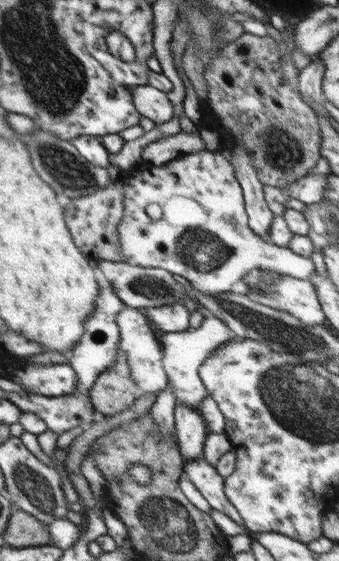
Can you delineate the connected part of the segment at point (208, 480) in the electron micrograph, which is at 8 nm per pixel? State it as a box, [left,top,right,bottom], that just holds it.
[184,456,244,527]

